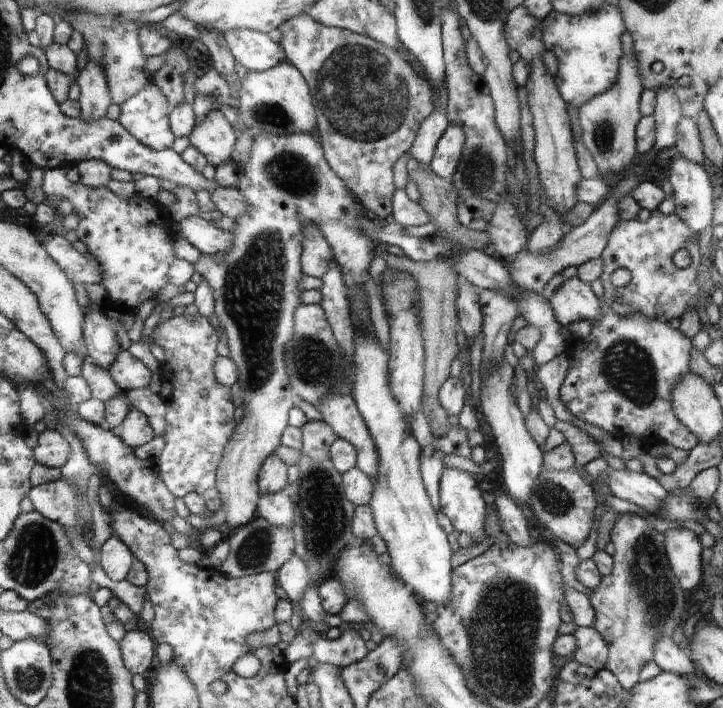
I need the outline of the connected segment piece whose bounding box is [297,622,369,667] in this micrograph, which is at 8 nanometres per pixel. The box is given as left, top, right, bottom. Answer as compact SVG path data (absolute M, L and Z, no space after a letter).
M304 622L297 633L313 642L312 661L316 663L348 666L350 663L361 662L369 654L365 641L354 630L342 632L337 640L328 640L325 634L314 632Z

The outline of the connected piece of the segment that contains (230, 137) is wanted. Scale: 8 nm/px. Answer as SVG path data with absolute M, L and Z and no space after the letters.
M211 109L190 134L190 145L207 159L210 169L213 169L231 160L237 137L220 109Z

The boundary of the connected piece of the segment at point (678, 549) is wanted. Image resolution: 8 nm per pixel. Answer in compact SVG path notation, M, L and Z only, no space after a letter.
M672 529L664 534L667 537L667 552L671 569L674 570L680 587L684 588L685 592L700 590L703 581L704 564L701 560L702 544L698 540L698 535L687 529Z

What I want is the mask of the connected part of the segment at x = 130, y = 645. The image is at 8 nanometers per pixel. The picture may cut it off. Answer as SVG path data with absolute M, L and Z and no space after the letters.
M142 630L126 632L119 643L122 646L123 664L132 675L143 675L154 660L154 642Z

